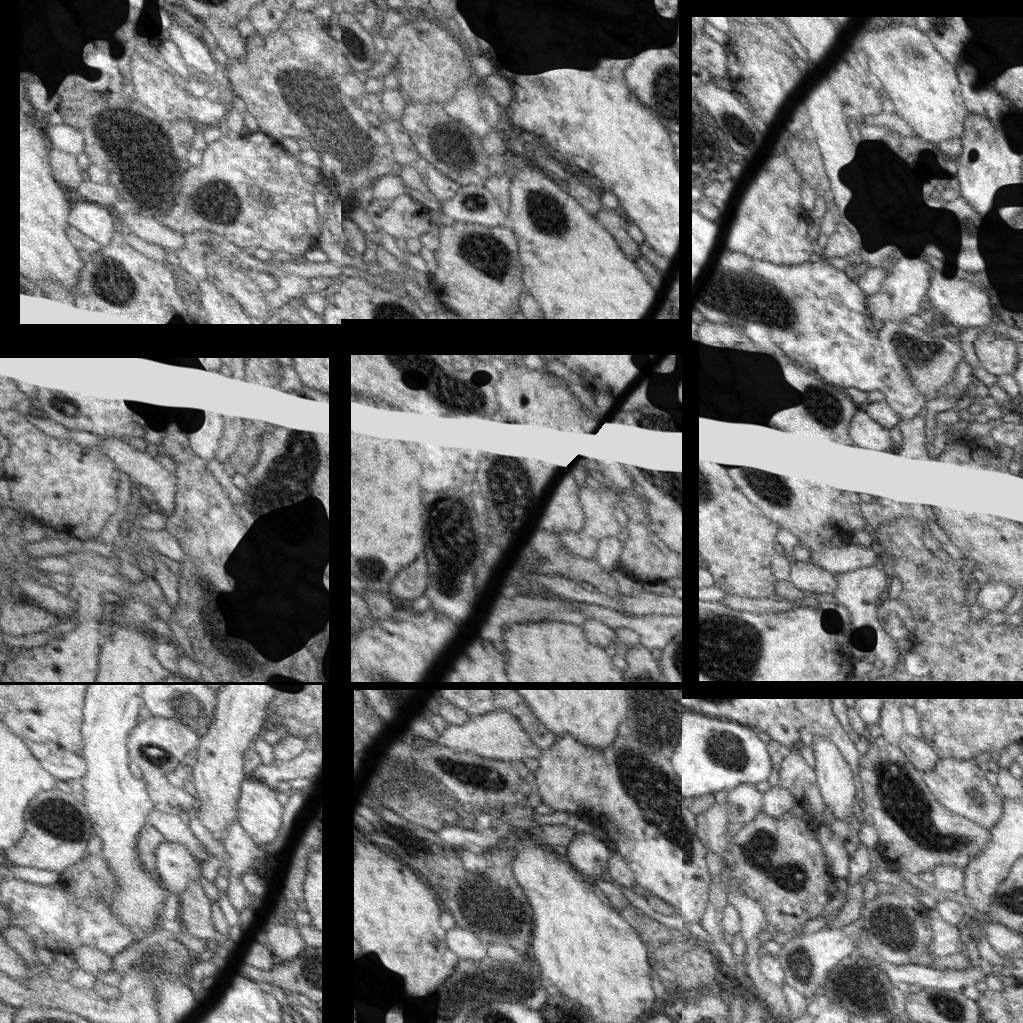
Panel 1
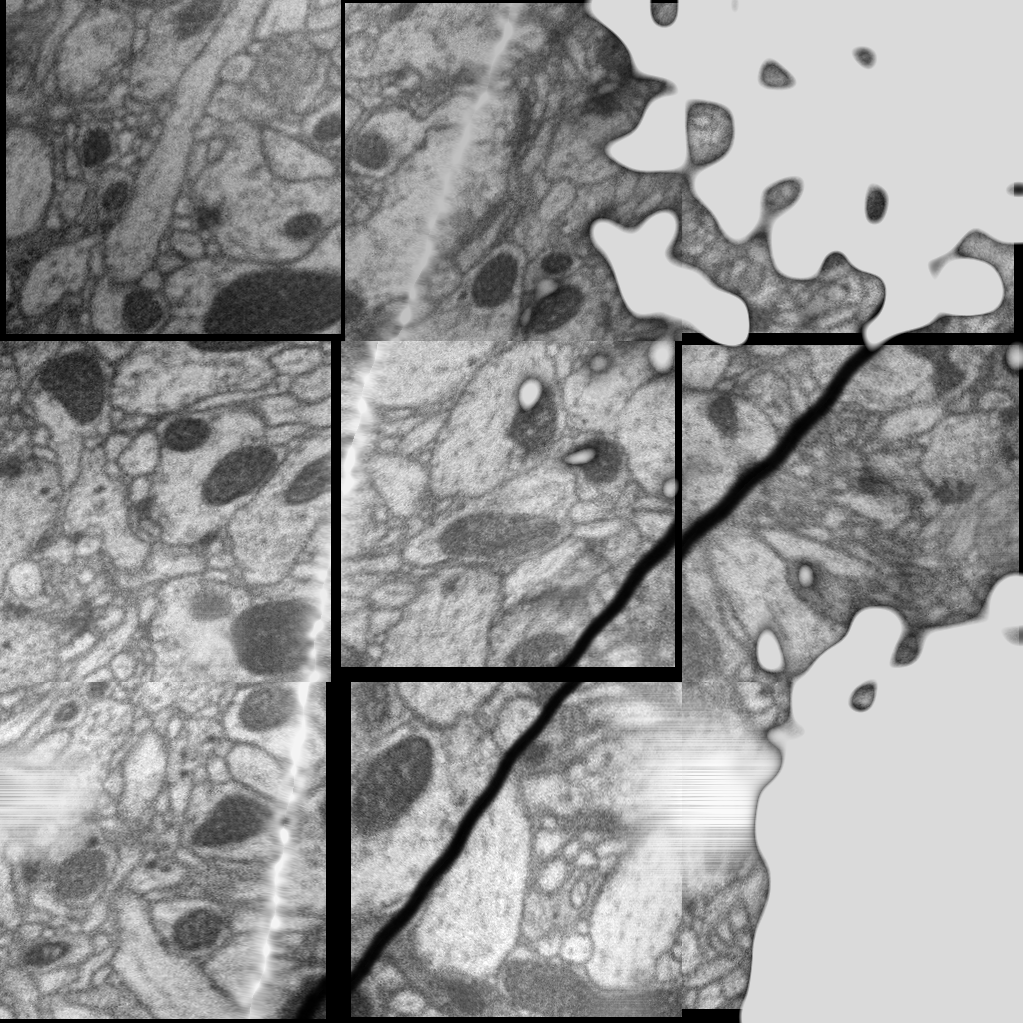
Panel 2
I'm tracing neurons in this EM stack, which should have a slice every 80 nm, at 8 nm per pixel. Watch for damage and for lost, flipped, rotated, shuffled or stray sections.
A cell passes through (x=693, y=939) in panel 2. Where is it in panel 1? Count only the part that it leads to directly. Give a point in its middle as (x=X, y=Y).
(x=285, y=941)

